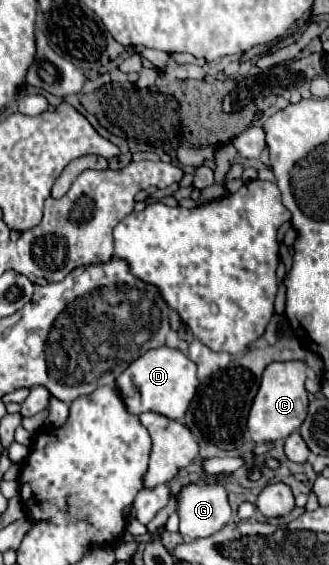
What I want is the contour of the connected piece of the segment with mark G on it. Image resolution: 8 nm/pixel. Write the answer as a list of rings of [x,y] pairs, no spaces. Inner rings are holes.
[[[200,481],[186,485],[180,493],[180,535],[186,539],[202,539],[218,533],[230,519],[228,493],[220,483]]]

